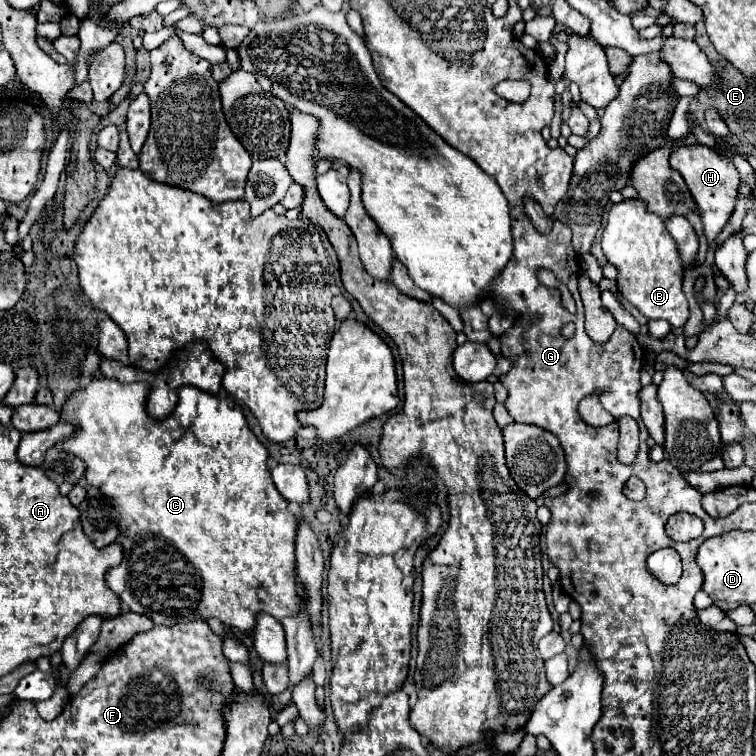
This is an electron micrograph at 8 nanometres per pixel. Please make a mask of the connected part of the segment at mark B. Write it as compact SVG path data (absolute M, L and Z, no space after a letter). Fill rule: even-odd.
M624 199L612 205L602 233L602 251L618 269L618 291L648 319L666 319L672 327L688 321L688 301L682 293L684 265L664 221L648 213L642 199Z

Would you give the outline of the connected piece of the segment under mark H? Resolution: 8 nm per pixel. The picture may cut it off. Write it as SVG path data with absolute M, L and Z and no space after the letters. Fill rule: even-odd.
M694 145L694 147L674 147L672 157L670 157L670 165L672 169L676 169L686 185L690 195L694 197L694 203L698 207L700 219L704 223L704 235L708 245L716 241L716 237L720 235L720 231L724 229L724 225L728 223L728 219L734 213L734 207L738 203L738 185L740 185L740 175L736 171L736 167L732 165L732 161L724 159L722 155L718 155L716 151L704 147L704 145Z

